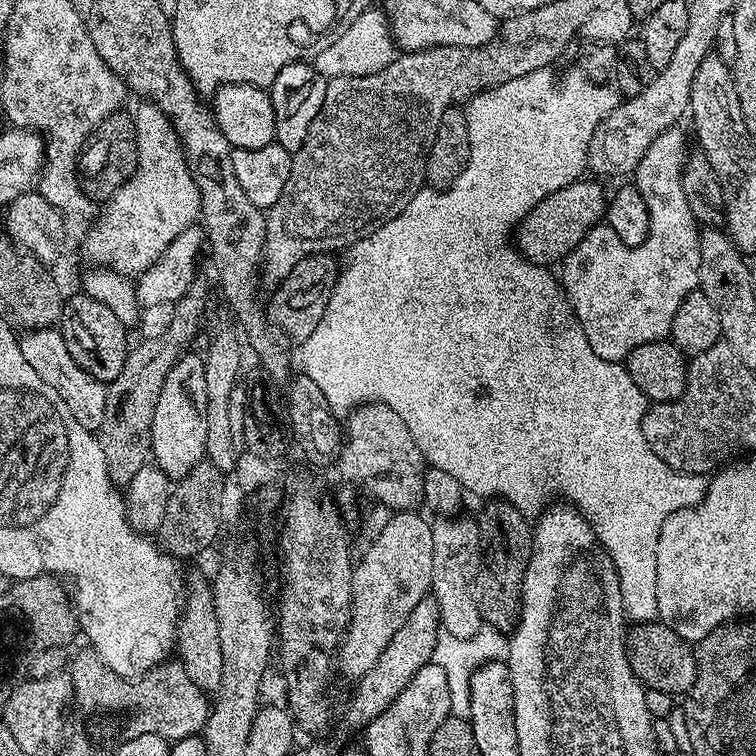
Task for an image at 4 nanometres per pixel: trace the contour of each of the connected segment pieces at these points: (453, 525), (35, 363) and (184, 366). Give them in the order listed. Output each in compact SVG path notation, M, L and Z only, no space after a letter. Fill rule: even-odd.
M457 514L451 518L440 518L432 524L434 570L430 596L436 601L440 611L441 629L454 634L454 638L470 638L478 634L478 630L482 627L480 611L474 602L470 583L470 569L481 555L480 525L473 517L471 520L470 517L464 515ZM468 567L470 567L469 572Z
M55 327L34 328L25 331L19 337L19 342L22 358L26 358L26 362L30 362L32 369L37 372L38 378L42 378L42 382L52 387L58 393L58 398L66 402L66 410L74 414L74 418L83 428L94 434L99 433L102 418L106 418L108 389L101 380L86 374L86 370L82 370L82 366L78 366L74 358L70 358L70 350L66 350L66 342L59 330Z
M186 354L166 374L166 382L162 382L162 394L158 394L158 406L154 406L154 422L152 423L151 459L156 467L161 468L169 481L177 482L190 474L194 466L205 459L206 450L206 374L204 362L199 355Z

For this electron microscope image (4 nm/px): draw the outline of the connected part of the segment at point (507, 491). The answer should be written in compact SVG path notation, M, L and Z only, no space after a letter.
M572 66L561 80L556 80L552 71L551 67L547 67L534 70L534 74L522 74L522 78L510 78L510 82L502 82L502 86L497 88L487 88L467 101L470 158L466 170L451 188L421 188L418 194L414 194L414 198L410 198L410 206L406 206L406 210L402 210L398 218L386 222L381 228L374 230L374 234L362 238L347 249L345 256L348 257L342 260L336 285L326 306L326 314L322 314L322 322L318 322L314 334L310 334L310 338L302 342L302 372L318 385L322 394L326 394L326 402L337 417L347 417L353 408L365 402L379 402L394 410L403 422L406 422L427 463L433 468L452 474L465 493L473 492L476 496L484 496L483 498L499 497L513 504L525 516L532 518L544 511L546 502L553 499L552 492L561 492L565 496L563 499L575 508L594 530L598 542L614 564L618 586L622 590L625 617L632 622L652 622L658 616L656 555L662 522L670 518L670 514L683 508L692 508L702 502L708 489L708 480L704 476L675 472L673 468L666 466L666 462L662 462L662 458L658 458L658 454L650 450L642 434L642 418L648 413L650 401L644 397L642 390L638 390L638 385L634 383L634 378L630 378L623 363L598 358L598 354L590 350L590 342L586 342L586 334L568 307L559 279L555 275L551 276L548 273L551 271L545 265L532 264L525 260L510 243L526 214L530 214L530 210L534 210L534 206L538 206L542 198L554 194L554 190L562 190L567 184L575 184L585 175L590 142L598 126L616 109L618 103L615 87L607 83L595 84L579 67Z

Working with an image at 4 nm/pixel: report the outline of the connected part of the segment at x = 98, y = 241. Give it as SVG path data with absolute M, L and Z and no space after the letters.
M140 102L137 105L132 116L138 142L134 174L107 200L104 213L91 221L92 229L84 236L84 256L89 265L111 268L129 278L139 278L147 268L154 266L166 246L170 246L182 230L193 227L200 215L198 186L194 186L184 147L174 126L156 104Z

